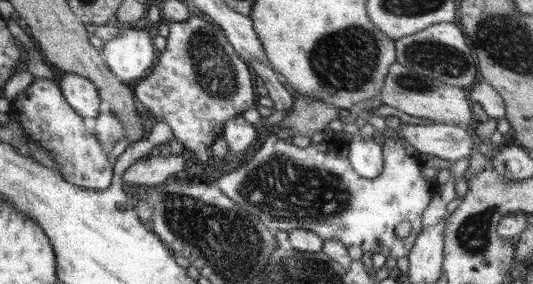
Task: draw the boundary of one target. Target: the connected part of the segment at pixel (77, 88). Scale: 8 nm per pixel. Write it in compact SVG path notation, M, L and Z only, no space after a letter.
M74 74L59 75L60 89L67 98L68 105L76 110L83 118L94 118L99 115L100 101L99 90L92 81Z

